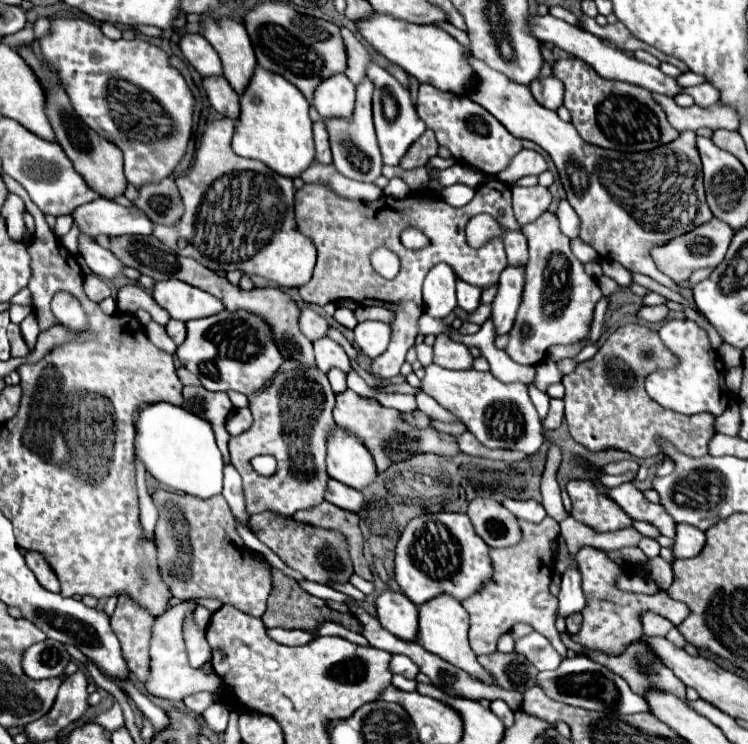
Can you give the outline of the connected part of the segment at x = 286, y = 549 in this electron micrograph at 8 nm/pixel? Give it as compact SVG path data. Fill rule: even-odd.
M271 512L251 516L249 524L255 530L255 536L267 548L271 548L289 568L301 572L305 580L311 580L317 584L329 584L331 580L345 584L355 574L353 564L351 564L351 554L347 548L347 540L345 540L345 536L341 536L335 530L311 528L307 524L295 524L291 518L275 516ZM323 560L325 560L325 564L323 564ZM327 564L333 564L333 576L331 576L331 570Z

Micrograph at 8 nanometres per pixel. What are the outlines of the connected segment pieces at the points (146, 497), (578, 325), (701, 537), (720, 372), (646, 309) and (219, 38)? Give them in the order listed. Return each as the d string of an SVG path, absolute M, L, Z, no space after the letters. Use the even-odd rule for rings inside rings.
M135 456L135 466L139 497L140 521L146 536L148 538L152 538L154 536L154 529L159 517L159 512L148 492L145 476L147 471L137 456Z
M547 210L539 220L523 226L523 234L529 240L527 284L523 290L523 304L509 332L511 340L505 350L515 362L533 366L545 358L549 346L571 344L587 336L593 308L603 294L597 282L585 274L579 260L575 260L569 248L569 238L561 232L555 212Z
M677 524L677 536L673 554L675 558L693 558L697 556L705 546L705 532L699 532L699 528L691 524Z
M689 318L669 320L659 330L665 346L677 354L679 366L673 370L657 370L647 376L647 394L659 402L663 408L679 414L699 414L711 412L719 416L727 408L729 390L725 384L725 368L719 354L713 350L707 332Z
M643 306L639 310L639 316L645 318L647 322L659 322L659 320L663 320L667 316L667 312L669 312L667 306Z
M231 18L213 22L205 20L205 34L203 34L223 62L223 74L233 86L237 94L243 94L249 86L249 80L253 78L257 68L257 60L253 54L253 46L249 40L249 34L241 22L235 22Z

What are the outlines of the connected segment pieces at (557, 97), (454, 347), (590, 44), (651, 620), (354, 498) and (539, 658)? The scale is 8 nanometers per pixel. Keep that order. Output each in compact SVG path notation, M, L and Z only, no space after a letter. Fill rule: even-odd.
M553 74L535 78L529 84L529 88L531 88L531 94L535 96L535 100L545 108L557 110L563 104L563 82L559 78L555 78Z
M437 334L435 344L433 344L433 352L435 352L435 364L441 368L449 368L449 370L469 370L473 364L473 356L469 352L469 348L461 342L451 340L445 334Z
M531 16L531 28L535 32L535 36L541 40L541 42L553 42L555 46L563 48L565 52L573 54L575 58L581 58L583 62L591 64L595 68L595 72L603 78L609 78L609 80L621 80L621 82L629 82L629 84L637 84L637 86L643 86L651 92L663 92L665 96L675 96L681 92L679 84L675 82L675 78L669 78L665 76L659 68L653 68L645 62L639 62L635 60L633 56L621 52L619 48L599 40L597 36L593 36L591 32L585 32L583 28L579 26L571 26L567 24L565 20L559 20L559 18L553 18L553 16Z
M645 612L641 616L641 620L643 620L643 630L647 636L667 636L667 632L671 628L675 628L669 620L665 620L663 616L653 614L653 612Z
M329 480L329 486L327 486L327 496L325 496L327 502L335 504L337 508L341 510L347 510L347 512L359 512L365 508L365 496L355 490L355 488L349 488L337 480Z
M533 632L517 640L515 650L525 654L531 660L531 664L535 664L539 670L557 670L561 663L561 656L555 652L549 640L539 632Z

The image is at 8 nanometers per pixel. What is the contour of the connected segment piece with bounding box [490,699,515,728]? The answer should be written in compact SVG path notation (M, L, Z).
M497 699L492 701L490 709L503 720L503 724L506 728L513 726L515 721L514 711L511 710L503 700Z

